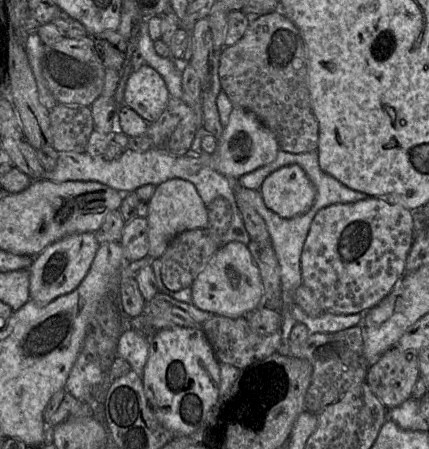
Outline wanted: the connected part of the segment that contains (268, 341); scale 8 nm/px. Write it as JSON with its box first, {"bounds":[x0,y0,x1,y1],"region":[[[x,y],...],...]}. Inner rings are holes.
{"bounds":[201,315,282,369],"region":[[[213,315],[202,324],[201,328],[211,344],[218,361],[244,369],[276,353],[282,343],[281,328],[271,335],[260,335],[254,332],[244,317],[229,318]]]}

